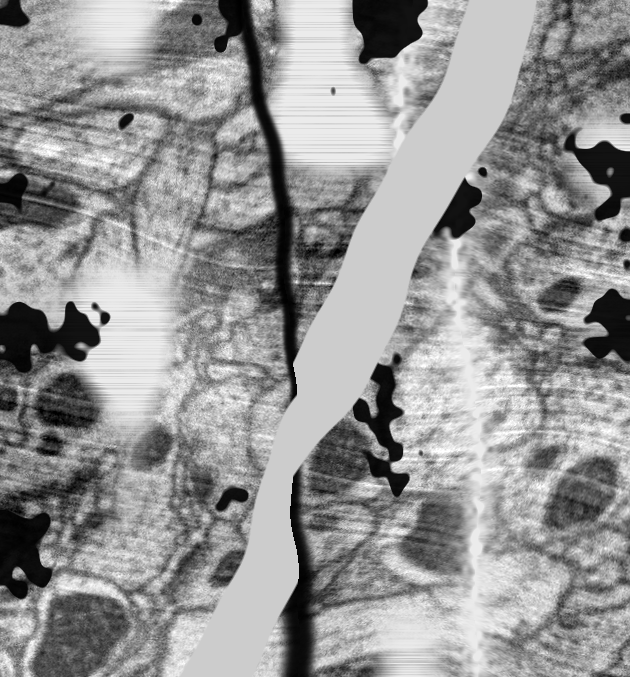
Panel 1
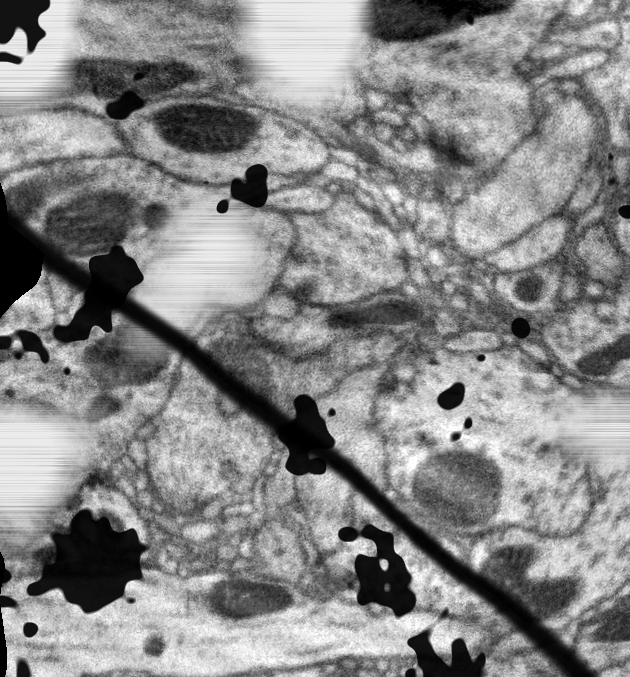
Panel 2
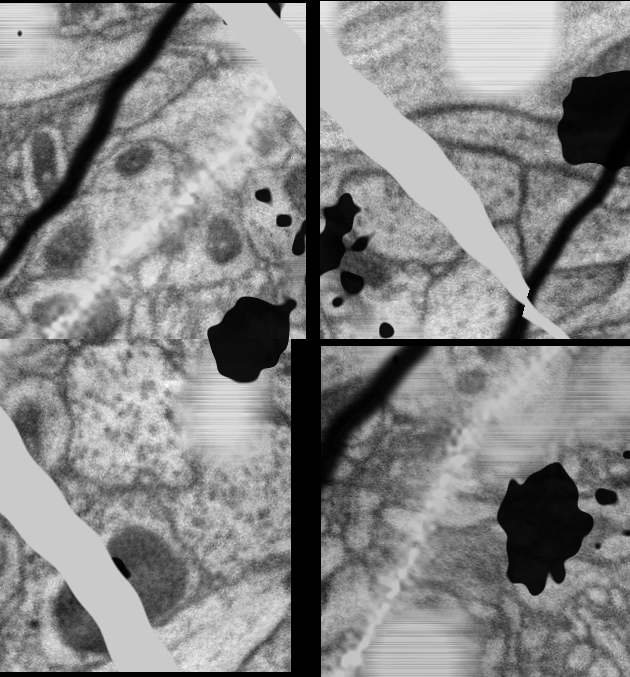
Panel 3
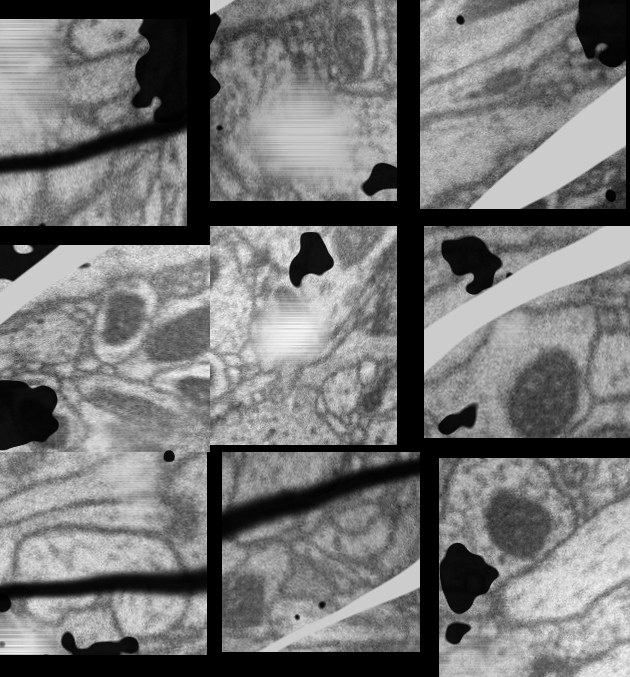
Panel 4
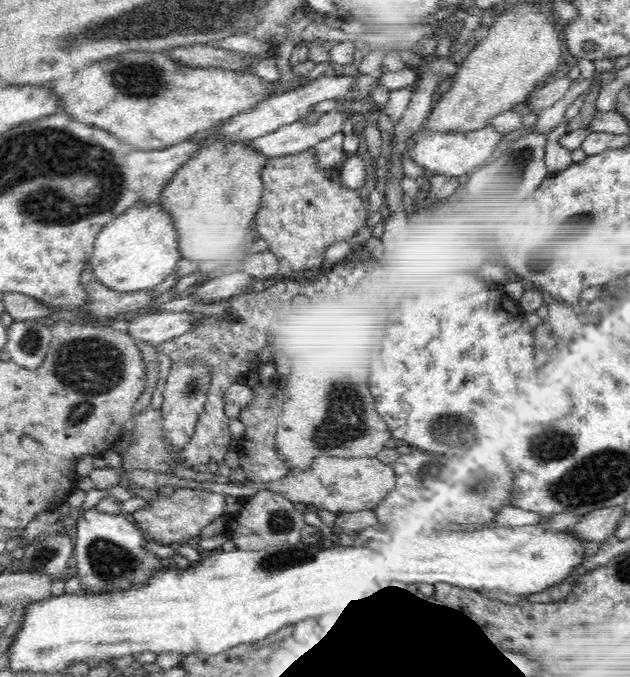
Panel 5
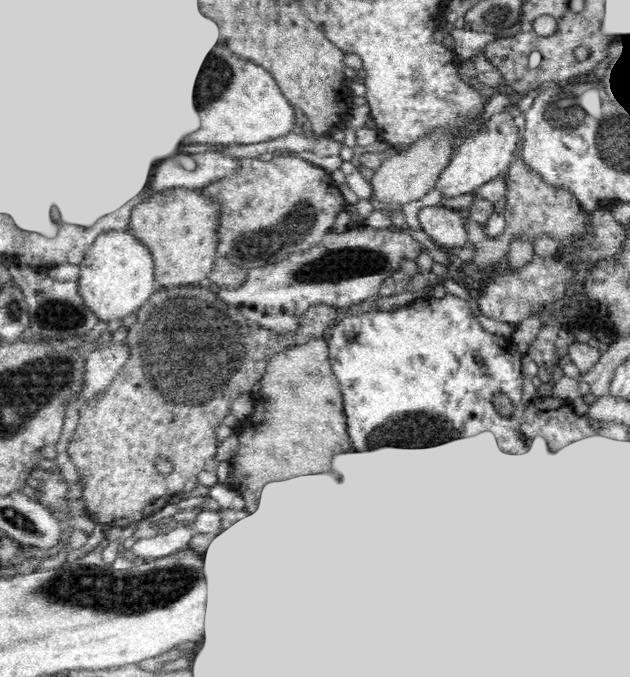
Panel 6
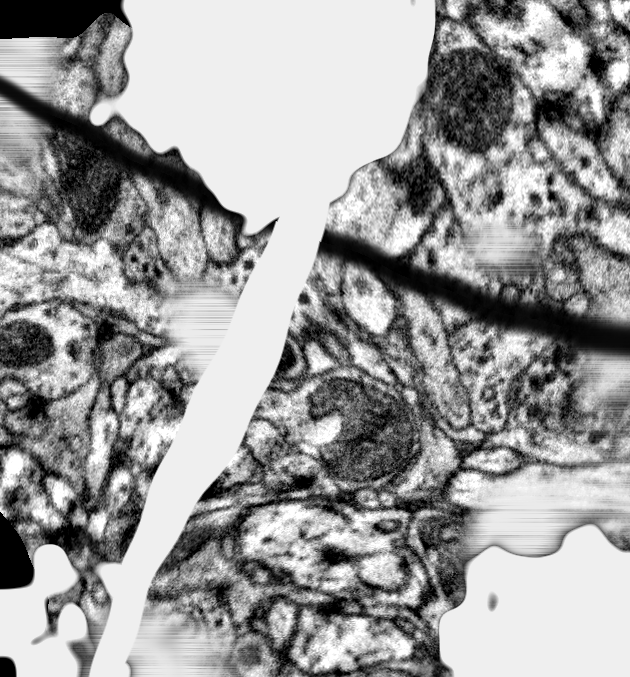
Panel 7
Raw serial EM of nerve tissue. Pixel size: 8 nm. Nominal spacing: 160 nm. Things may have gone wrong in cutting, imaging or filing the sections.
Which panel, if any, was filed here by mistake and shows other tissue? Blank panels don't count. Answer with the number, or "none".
7

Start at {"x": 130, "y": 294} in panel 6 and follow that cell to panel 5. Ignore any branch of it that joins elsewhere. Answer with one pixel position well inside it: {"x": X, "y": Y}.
{"x": 136, "y": 253}

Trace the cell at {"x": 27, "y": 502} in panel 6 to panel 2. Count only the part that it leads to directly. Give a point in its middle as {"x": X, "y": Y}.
{"x": 119, "y": 522}

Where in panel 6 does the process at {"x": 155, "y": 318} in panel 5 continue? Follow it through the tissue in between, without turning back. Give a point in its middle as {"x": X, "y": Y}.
{"x": 102, "y": 366}

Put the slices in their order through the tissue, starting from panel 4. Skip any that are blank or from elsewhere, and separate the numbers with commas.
4, 3, 1, 5, 2, 6

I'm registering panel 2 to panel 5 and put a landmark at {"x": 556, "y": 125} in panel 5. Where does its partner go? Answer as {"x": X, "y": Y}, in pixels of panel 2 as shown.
{"x": 592, "y": 242}

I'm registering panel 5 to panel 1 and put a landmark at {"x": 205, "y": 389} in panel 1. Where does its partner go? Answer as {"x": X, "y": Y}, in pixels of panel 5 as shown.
{"x": 249, "y": 350}

